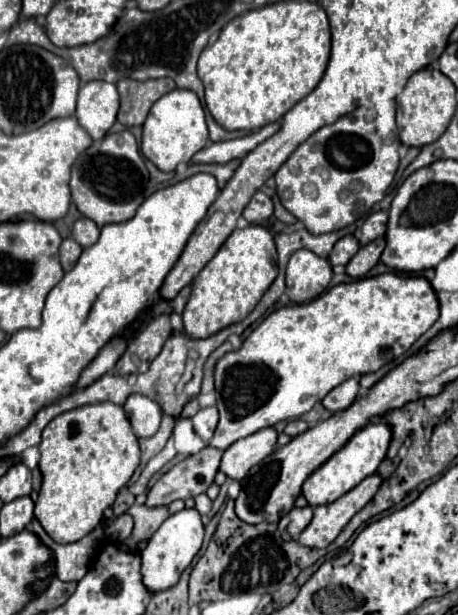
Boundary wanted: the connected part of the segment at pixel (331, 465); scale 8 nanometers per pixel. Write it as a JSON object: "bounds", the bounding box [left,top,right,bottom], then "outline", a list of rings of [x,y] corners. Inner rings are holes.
{"bounds":[301,423,391,507],"outline":[[[367,423],[363,429],[355,431],[353,437],[337,453],[333,453],[321,467],[317,467],[305,479],[301,491],[303,491],[303,497],[307,499],[307,503],[311,507],[333,503],[335,499],[339,499],[341,495],[351,491],[355,485],[359,485],[365,477],[373,475],[387,453],[389,441],[391,441],[391,429],[387,423]]]}

